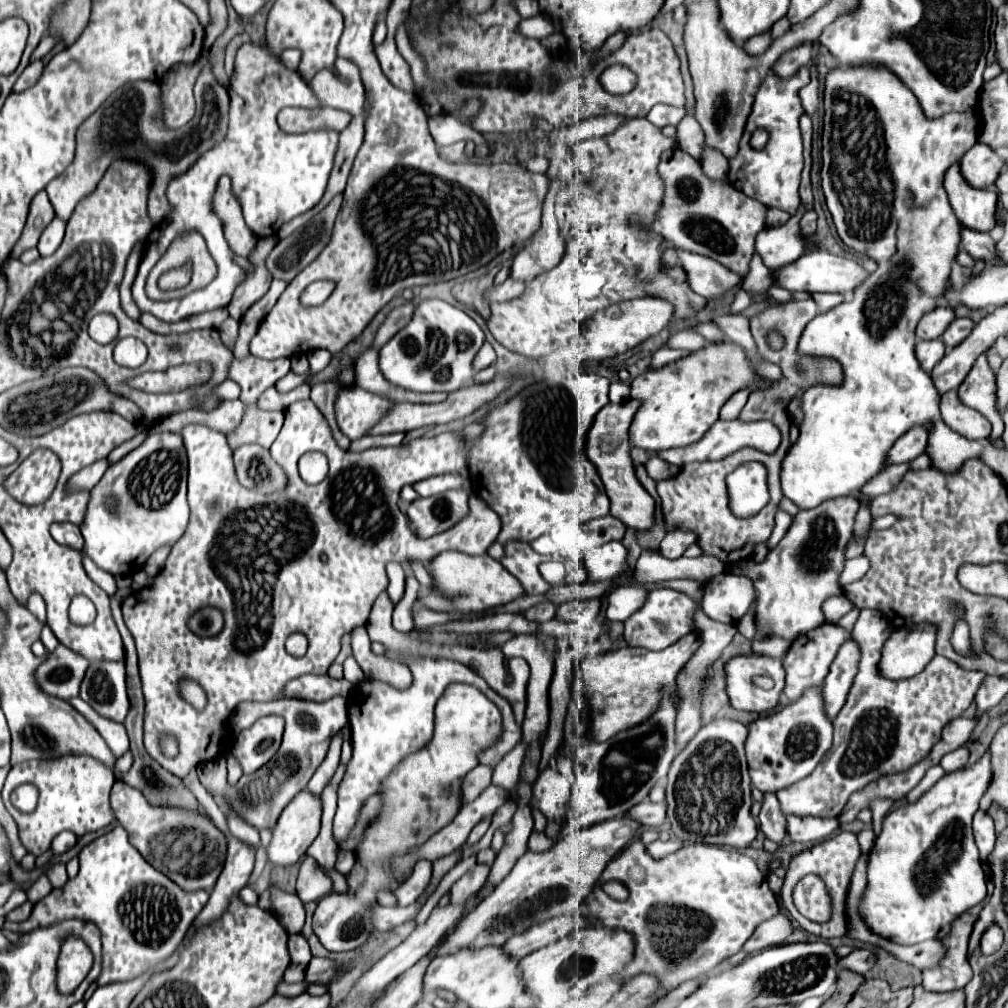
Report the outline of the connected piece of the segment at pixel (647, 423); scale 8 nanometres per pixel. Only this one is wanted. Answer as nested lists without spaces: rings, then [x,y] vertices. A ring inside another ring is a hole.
[[[728,338],[722,342],[710,342],[676,362],[670,362],[658,370],[648,370],[632,380],[630,396],[640,400],[640,408],[630,426],[630,442],[632,446],[648,452],[686,448],[702,440],[702,436],[718,420],[720,408],[732,394],[742,388],[766,390],[770,386],[772,382],[758,376],[740,344]]]

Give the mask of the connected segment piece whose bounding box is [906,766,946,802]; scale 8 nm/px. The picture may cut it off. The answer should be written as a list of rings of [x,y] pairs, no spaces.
[[[934,766],[934,768],[930,768],[928,772],[926,772],[926,776],[922,778],[922,782],[906,796],[908,798],[908,802],[914,802],[914,800],[918,800],[918,796],[922,794],[922,792],[926,792],[926,788],[930,788],[934,782],[938,782],[942,776],[944,776],[946,772],[940,768],[940,766]]]

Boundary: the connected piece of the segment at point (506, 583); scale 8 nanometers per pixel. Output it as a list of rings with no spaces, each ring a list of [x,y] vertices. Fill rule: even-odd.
[[[446,550],[426,562],[434,578],[434,588],[418,598],[418,604],[436,612],[478,612],[478,608],[498,608],[524,594],[520,582],[488,554],[470,556],[458,550]]]

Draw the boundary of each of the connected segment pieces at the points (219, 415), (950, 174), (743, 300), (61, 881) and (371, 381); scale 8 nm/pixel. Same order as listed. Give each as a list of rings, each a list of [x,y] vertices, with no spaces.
[[[226,400],[220,408],[212,412],[194,410],[194,424],[208,426],[224,436],[232,434],[238,428],[238,416],[242,416],[242,402],[240,400]]]
[[[958,164],[946,172],[944,180],[950,206],[958,218],[958,222],[976,232],[990,232],[996,222],[996,202],[998,196],[994,190],[970,190],[966,182],[962,182],[962,174],[958,174]]]
[[[738,288],[730,312],[732,312],[732,314],[738,314],[738,312],[742,312],[744,308],[748,308],[750,304],[752,304],[752,296],[750,296],[750,292],[744,292],[744,288]]]
[[[62,862],[50,864],[48,870],[46,870],[46,876],[48,876],[48,880],[50,880],[50,884],[52,884],[54,888],[62,888],[62,886],[66,884],[66,880],[68,880],[66,864],[62,864]]]
[[[364,350],[356,364],[354,364],[354,370],[356,370],[356,386],[372,392],[372,394],[378,394],[382,398],[388,398],[390,402],[442,402],[446,398],[444,392],[430,392],[430,394],[420,394],[420,392],[410,392],[410,390],[404,390],[398,392],[398,388],[394,384],[390,384],[382,372],[378,370],[378,350]]]

